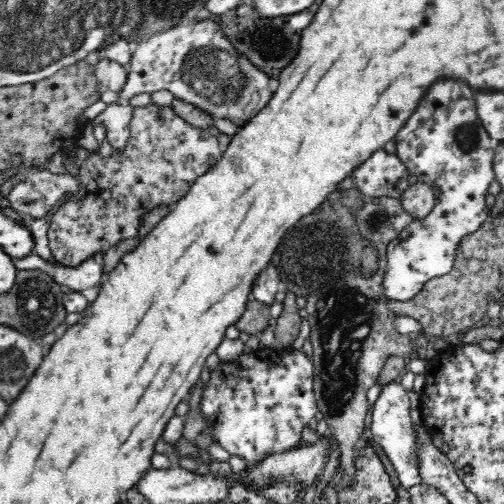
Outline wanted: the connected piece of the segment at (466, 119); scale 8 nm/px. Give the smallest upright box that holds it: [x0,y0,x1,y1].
[383,82,495,300]

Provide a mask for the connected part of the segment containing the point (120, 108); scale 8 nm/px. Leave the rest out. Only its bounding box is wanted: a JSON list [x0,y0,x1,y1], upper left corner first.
[88,102,132,150]

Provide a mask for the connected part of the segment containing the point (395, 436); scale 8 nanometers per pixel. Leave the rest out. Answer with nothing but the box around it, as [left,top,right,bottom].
[371,380,421,490]

